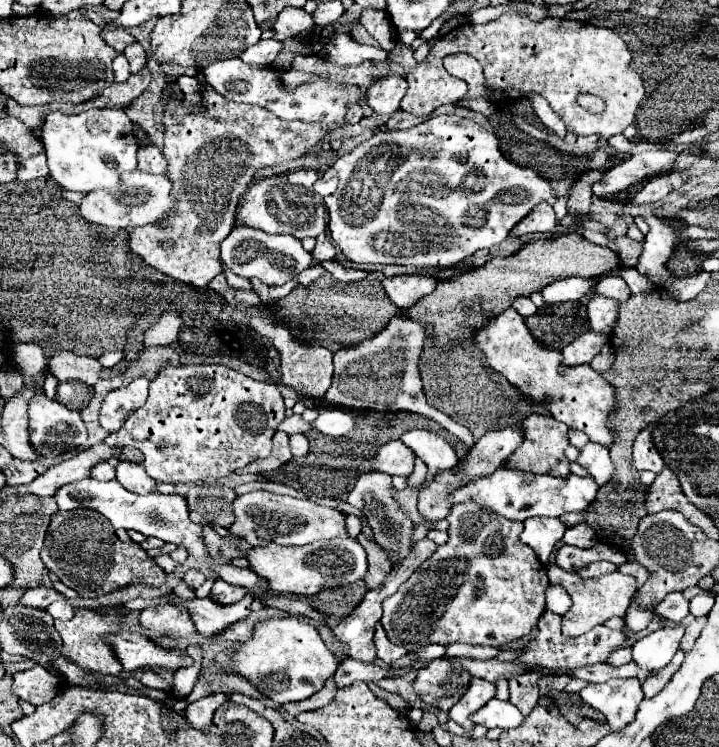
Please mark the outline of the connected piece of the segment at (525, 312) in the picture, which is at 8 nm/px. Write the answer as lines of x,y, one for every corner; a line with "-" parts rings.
517,296
517,298
513,300
513,308
515,308
521,316
531,316
533,312
537,312
537,306
535,306
529,298
525,298
525,296

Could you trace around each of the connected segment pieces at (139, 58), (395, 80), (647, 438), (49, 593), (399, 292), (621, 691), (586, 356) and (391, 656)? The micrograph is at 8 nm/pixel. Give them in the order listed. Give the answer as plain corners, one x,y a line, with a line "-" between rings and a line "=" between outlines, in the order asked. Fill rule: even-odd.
139,42
129,44
123,54
127,56
127,60
131,64
131,72
139,72
145,66
145,62
147,62
147,52
143,50
143,46
=
395,74
385,76
367,90
367,104
379,116
389,116
399,108
399,102
405,96
405,90
407,90
405,78
399,78
=
659,422
649,424
637,434
637,440
633,444
633,466
637,470
651,470
659,472
663,468
663,458
659,456
655,444
653,444
653,430
659,426
=
39,586
33,590
27,590
23,594
23,598
19,600
21,606
29,606
29,608
39,608
39,610
47,610
47,606
51,602
57,600
65,600
65,596
61,592
57,592
55,588
47,588
47,586
=
393,276
383,280
387,296
401,308
415,306
421,298
433,292
437,280
433,276
=
611,678
603,684
589,684
581,690
581,698
605,716
611,730
619,730
635,720
643,690
637,678
=
587,330
581,336
577,336
569,346
563,348
563,362
567,366
587,364
587,362
591,362
601,352
601,348
607,342
609,342
609,336
605,332
=
381,622
377,624
377,630
375,630
375,644
377,644
377,656
379,656
383,662
389,662
389,664
407,654
405,648
395,646
395,644
389,642
389,638
387,638
387,634
385,634
383,626
381,626

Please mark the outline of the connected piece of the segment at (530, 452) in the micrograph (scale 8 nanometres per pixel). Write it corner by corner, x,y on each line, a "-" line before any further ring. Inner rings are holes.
531,414
523,420
525,424
525,442
511,454
509,466
513,468
525,468
533,474
549,474
549,476
569,476
569,460
565,458
565,448
569,446
569,428
555,420
553,416
545,414

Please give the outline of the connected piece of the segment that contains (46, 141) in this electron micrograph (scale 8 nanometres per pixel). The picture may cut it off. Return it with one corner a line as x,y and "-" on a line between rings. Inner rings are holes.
93,108
79,114
49,112
41,128
41,142
47,150
51,178
65,190
113,190
121,186
121,174
137,170
139,146
133,136
133,122
123,110

